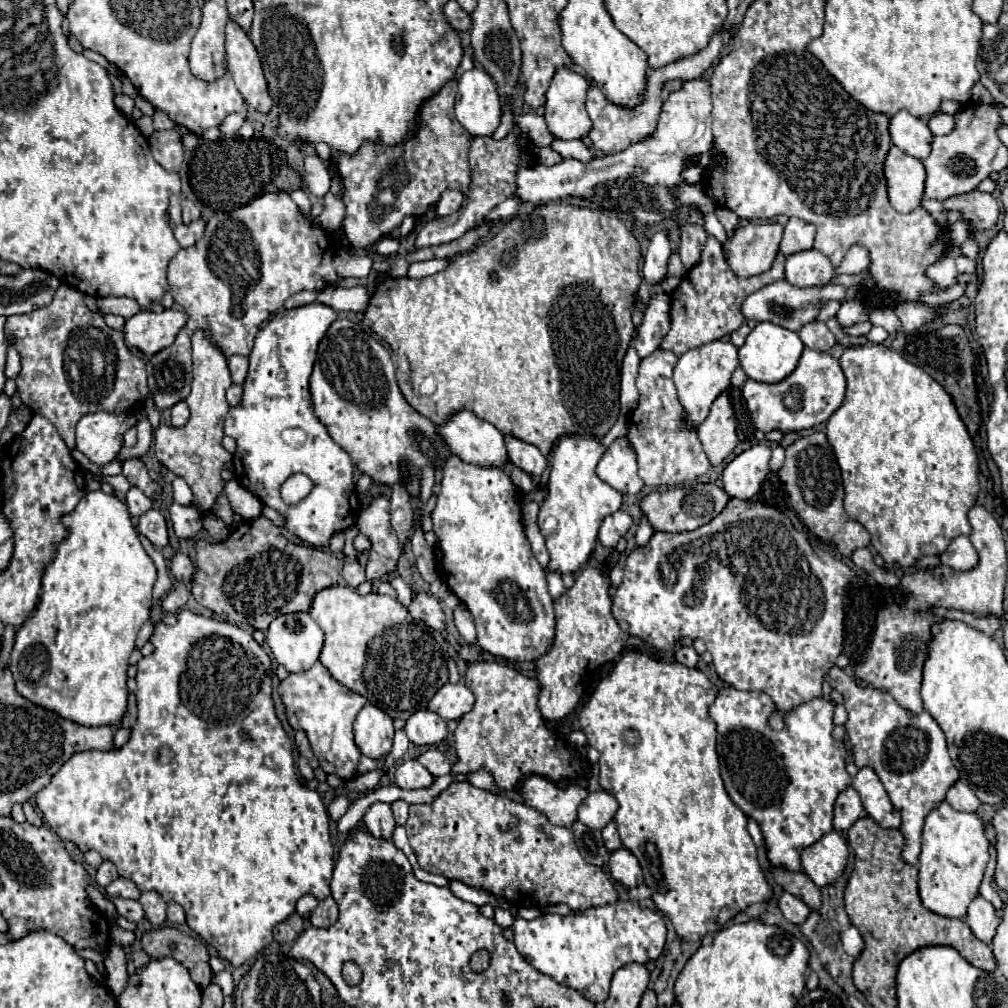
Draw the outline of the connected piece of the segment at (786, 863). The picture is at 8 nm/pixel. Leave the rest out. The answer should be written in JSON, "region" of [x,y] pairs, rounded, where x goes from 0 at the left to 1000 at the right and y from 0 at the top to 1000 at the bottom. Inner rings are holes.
{"region":[[[716,683],[704,700],[704,712],[712,722],[712,750],[714,750],[714,766],[720,780],[722,790],[728,798],[742,810],[754,817],[760,849],[766,859],[780,861],[786,865],[794,865],[794,845],[804,837],[812,835],[817,827],[825,823],[825,802],[829,790],[843,780],[843,768],[839,766],[839,740],[825,732],[825,708],[827,698],[821,692],[808,692],[790,704],[786,704],[780,712],[778,724],[770,726],[764,722],[762,712],[768,704],[764,690],[758,687],[738,687],[730,683]]]}

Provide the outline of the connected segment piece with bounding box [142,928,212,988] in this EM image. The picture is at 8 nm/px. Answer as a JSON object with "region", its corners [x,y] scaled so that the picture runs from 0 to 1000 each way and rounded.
{"region":[[[157,921],[149,923],[141,929],[141,940],[149,946],[153,952],[161,952],[165,948],[171,948],[179,956],[183,956],[188,962],[190,972],[204,980],[210,972],[210,962],[206,958],[206,940],[194,933],[183,927],[177,921]]]}

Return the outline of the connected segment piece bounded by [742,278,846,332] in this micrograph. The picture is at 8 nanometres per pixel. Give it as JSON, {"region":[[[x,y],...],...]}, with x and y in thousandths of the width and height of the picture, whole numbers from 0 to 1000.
{"region":[[[776,276],[772,280],[766,280],[762,284],[758,284],[752,290],[744,292],[736,302],[736,310],[738,310],[740,315],[752,317],[752,319],[762,317],[766,321],[772,321],[776,325],[792,329],[796,323],[810,319],[810,313],[812,313],[817,300],[835,298],[837,292],[839,292],[839,286],[833,284],[833,282],[827,282],[827,280],[821,280],[817,284],[808,284],[808,286],[788,286],[782,278]]]}

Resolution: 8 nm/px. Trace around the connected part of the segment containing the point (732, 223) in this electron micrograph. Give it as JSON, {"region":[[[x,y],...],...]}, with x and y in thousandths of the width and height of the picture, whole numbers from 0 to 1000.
{"region":[[[710,206],[710,214],[716,220],[716,224],[722,228],[722,234],[728,230],[728,226],[732,224],[732,214],[728,214],[728,210],[724,210],[722,206]]]}

